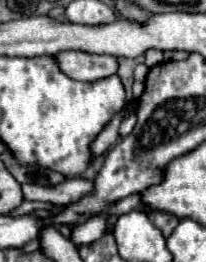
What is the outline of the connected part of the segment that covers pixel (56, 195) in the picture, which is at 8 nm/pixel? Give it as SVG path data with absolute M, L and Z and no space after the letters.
M67 178L55 186L39 186L39 184L23 184L25 200L33 202L49 202L55 206L67 206L77 202L85 192L93 190L93 182L85 178Z

